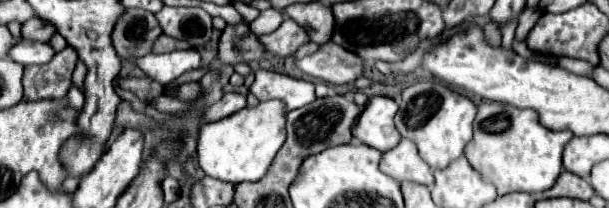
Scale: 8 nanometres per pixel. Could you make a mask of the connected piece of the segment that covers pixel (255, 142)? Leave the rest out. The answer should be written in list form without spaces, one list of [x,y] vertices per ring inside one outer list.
[[[279,100],[259,102],[255,108],[243,108],[235,116],[227,116],[215,124],[203,124],[197,134],[197,162],[205,176],[239,184],[261,180],[277,150],[285,140],[285,112]]]

